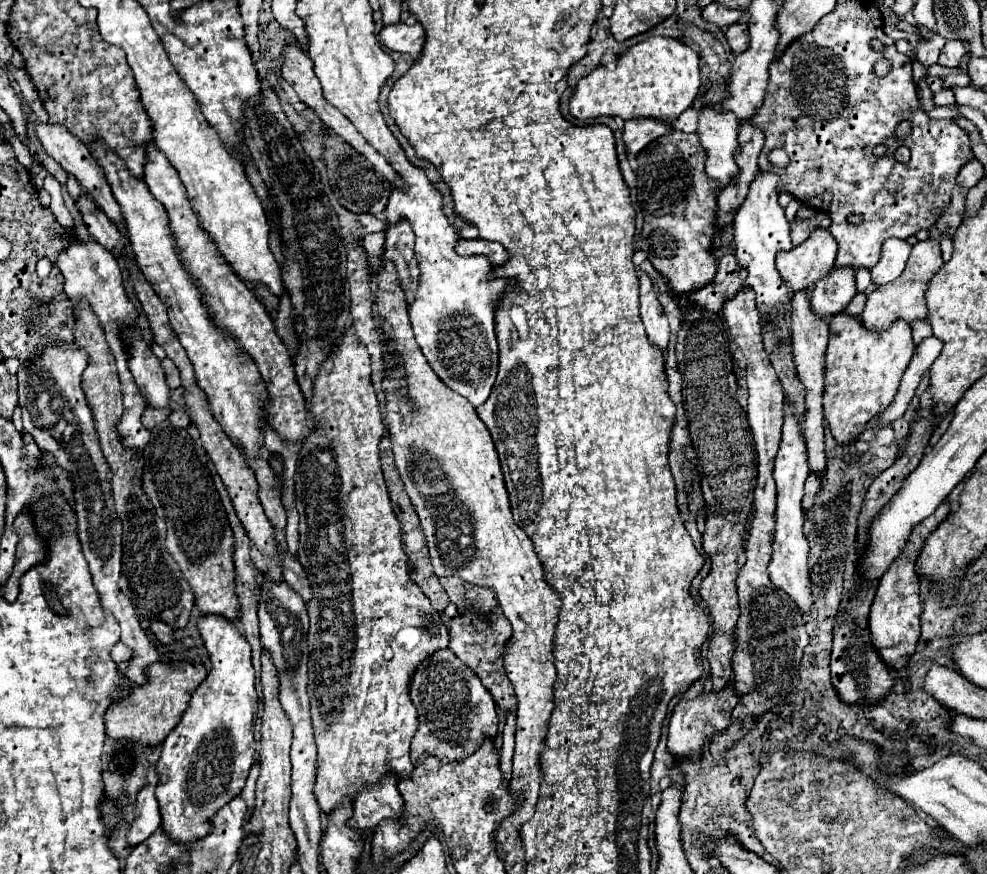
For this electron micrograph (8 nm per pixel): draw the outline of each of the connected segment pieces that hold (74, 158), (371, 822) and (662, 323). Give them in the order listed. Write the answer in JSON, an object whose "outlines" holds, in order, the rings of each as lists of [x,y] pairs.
{"outlines":[[[[37,122],[37,136],[39,136],[39,142],[43,144],[43,148],[47,150],[47,154],[53,156],[63,166],[65,172],[69,172],[69,174],[73,174],[77,178],[77,182],[81,184],[81,188],[95,200],[95,204],[107,214],[107,218],[121,230],[121,236],[127,238],[125,224],[123,224],[123,216],[119,212],[119,204],[115,204],[115,198],[113,198],[111,188],[109,188],[109,184],[107,184],[105,176],[103,176],[103,170],[99,168],[99,164],[95,164],[95,160],[91,158],[89,150],[85,148],[85,144],[75,134],[71,134],[67,128],[57,126],[57,124],[51,126],[51,124]]],[[[395,776],[381,780],[375,788],[365,788],[355,798],[355,814],[351,818],[353,830],[375,832],[381,820],[399,818],[403,812],[403,796],[397,790]]],[[[643,272],[639,276],[641,282],[641,320],[647,328],[647,336],[649,342],[653,346],[657,346],[663,354],[667,352],[669,346],[669,322],[667,316],[663,314],[663,308],[657,300],[657,294],[653,290],[653,284],[649,280],[649,276]]]]}

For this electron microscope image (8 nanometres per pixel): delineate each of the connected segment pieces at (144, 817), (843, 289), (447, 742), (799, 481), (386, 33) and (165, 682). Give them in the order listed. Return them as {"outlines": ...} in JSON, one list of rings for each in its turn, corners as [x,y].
{"outlines":[[[[151,768],[147,772],[147,782],[145,786],[139,790],[137,794],[137,802],[135,802],[135,820],[129,828],[127,834],[127,844],[131,848],[139,846],[141,842],[145,842],[159,826],[161,826],[161,812],[159,812],[159,802],[155,798],[155,786],[159,782],[157,770]]],[[[835,268],[827,280],[819,280],[813,288],[811,310],[823,320],[833,318],[847,308],[855,294],[855,272],[851,272],[851,268]]],[[[449,648],[431,654],[417,666],[411,676],[409,694],[419,714],[419,728],[411,740],[413,766],[417,766],[423,754],[435,756],[443,764],[459,762],[471,756],[485,740],[495,740],[499,722],[495,700],[479,676]]],[[[785,406],[785,424],[783,424],[783,440],[779,446],[779,454],[775,458],[773,476],[777,482],[777,508],[775,508],[775,540],[773,540],[773,558],[769,564],[769,576],[777,590],[783,590],[791,596],[791,600],[797,604],[799,612],[807,616],[813,608],[813,596],[811,596],[811,574],[809,574],[809,544],[803,536],[803,522],[805,512],[801,508],[803,498],[803,484],[807,476],[811,474],[807,464],[807,446],[801,432],[799,422],[795,420],[795,412],[791,406]]],[[[393,24],[393,26],[385,26],[379,34],[381,42],[389,48],[389,50],[397,50],[397,52],[405,52],[405,54],[413,54],[419,56],[425,44],[425,30],[421,24]]],[[[161,660],[151,662],[145,668],[147,682],[143,686],[133,684],[129,694],[121,700],[115,700],[105,712],[105,728],[111,738],[133,738],[133,742],[143,742],[155,746],[167,738],[167,734],[181,720],[181,714],[187,710],[191,694],[197,684],[203,682],[207,670],[201,662],[183,662],[179,666],[163,664]]]]}

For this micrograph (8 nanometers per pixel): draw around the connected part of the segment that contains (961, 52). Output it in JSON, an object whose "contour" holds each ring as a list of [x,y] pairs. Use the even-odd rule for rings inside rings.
{"contour":[[[947,40],[945,48],[941,50],[941,56],[939,56],[939,64],[945,66],[945,68],[959,68],[963,56],[967,56],[967,44],[959,42],[959,40]]]}

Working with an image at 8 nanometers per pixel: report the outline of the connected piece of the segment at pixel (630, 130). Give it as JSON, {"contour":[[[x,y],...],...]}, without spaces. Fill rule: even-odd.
{"contour":[[[639,120],[639,124],[625,122],[623,128],[623,144],[627,152],[637,156],[649,142],[667,134],[671,128],[663,128],[663,124],[655,124],[655,120]]]}

